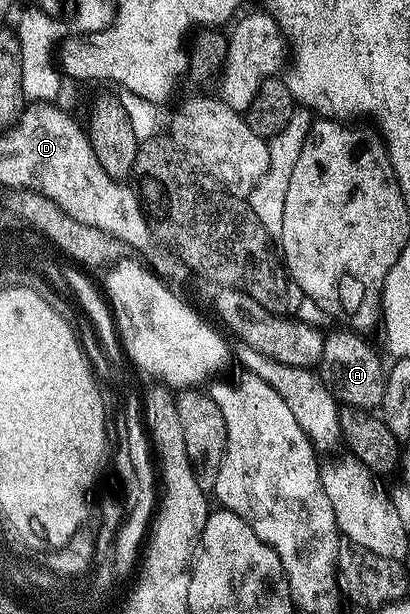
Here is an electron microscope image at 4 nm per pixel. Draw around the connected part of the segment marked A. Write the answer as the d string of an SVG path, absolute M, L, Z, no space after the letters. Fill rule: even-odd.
M337 329L328 332L323 345L323 357L319 364L319 374L329 390L345 407L362 409L380 408L385 396L387 363L377 356L377 351L368 343L364 334L352 329Z

